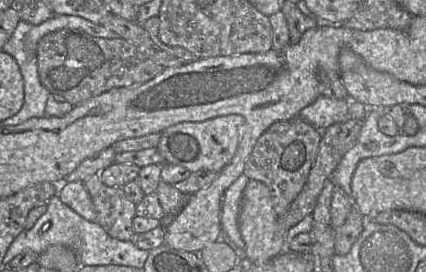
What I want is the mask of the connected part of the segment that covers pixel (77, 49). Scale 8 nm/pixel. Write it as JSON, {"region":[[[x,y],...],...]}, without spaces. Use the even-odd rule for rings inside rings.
{"region":[[[61,29],[45,35],[37,45],[37,61],[38,74],[42,85],[51,94],[62,95],[73,106],[113,88],[132,87],[146,83],[164,70],[162,65],[153,61],[129,41],[122,38],[95,37],[79,29]]]}

